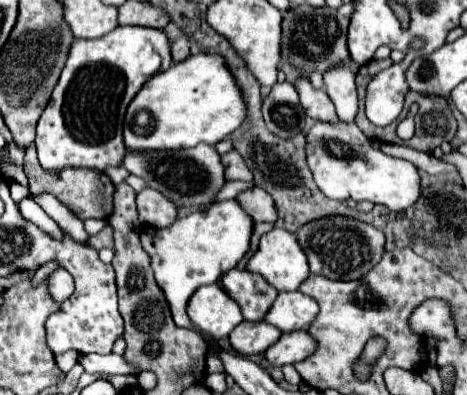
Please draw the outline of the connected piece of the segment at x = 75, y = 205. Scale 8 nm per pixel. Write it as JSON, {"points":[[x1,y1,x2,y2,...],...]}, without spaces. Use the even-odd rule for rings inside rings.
{"points":[[30,143,26,147,26,157,24,157,24,173,28,177,28,187,30,193,42,193,48,191,52,195,56,195,64,205,70,205,70,209,84,221,90,217,96,219,104,219,112,213,112,193,114,193,114,185,112,181,94,169,62,169,62,171,44,171,36,159,36,147,34,143]]}

